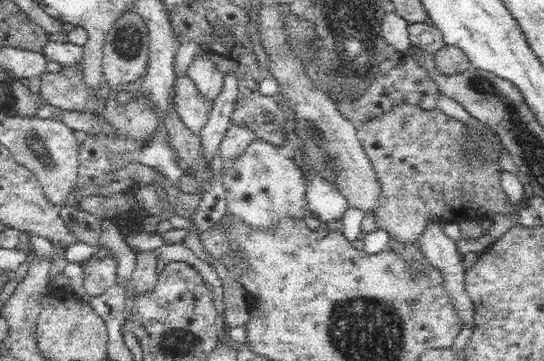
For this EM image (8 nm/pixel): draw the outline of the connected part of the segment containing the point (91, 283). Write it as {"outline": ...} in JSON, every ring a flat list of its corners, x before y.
{"outline":[[113,257,93,258,87,261,83,270,83,287,90,297,99,296,116,283,117,261]]}

